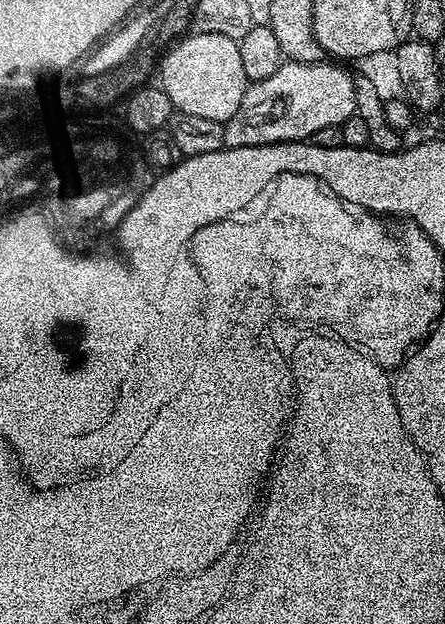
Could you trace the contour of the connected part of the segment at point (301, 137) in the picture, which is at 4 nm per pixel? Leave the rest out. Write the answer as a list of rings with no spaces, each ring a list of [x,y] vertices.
[[[285,62],[270,78],[249,83],[242,98],[242,106],[224,124],[225,148],[257,148],[263,144],[287,144],[304,142],[312,137],[314,130],[326,126],[342,125],[346,118],[357,115],[355,100],[355,79],[339,63],[330,62],[302,64]]]

